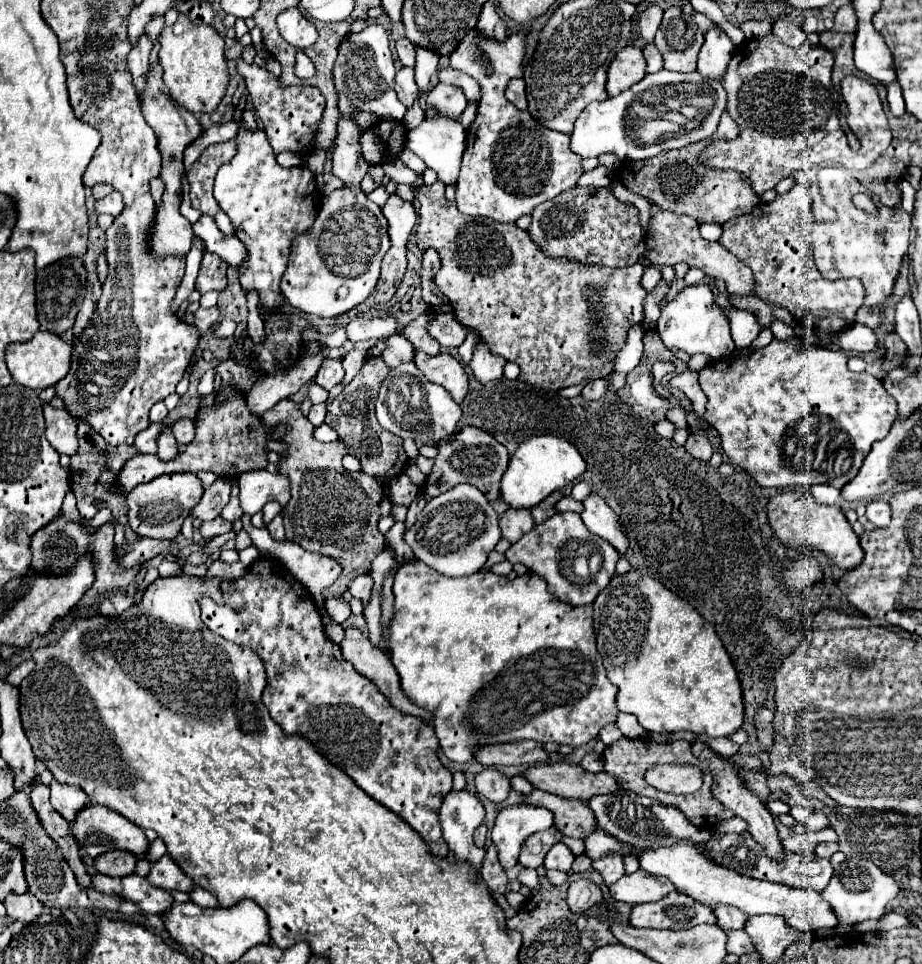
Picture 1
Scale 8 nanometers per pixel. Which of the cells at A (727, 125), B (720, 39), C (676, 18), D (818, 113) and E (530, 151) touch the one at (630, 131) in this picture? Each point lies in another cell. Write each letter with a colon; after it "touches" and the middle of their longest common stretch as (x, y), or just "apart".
A: touches (717, 125)
B: touches (707, 76)
C: touches (678, 71)
D: touches (726, 91)
E: touches (574, 150)

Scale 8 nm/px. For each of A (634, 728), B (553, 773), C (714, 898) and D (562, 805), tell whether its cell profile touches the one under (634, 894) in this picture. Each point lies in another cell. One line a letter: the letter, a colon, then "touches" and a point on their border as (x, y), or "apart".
A: apart
B: apart
C: touches (659, 875)
D: apart

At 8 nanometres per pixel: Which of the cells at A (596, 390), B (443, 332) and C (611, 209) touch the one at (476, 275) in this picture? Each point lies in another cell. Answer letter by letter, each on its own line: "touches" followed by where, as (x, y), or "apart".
A: touches (598, 378)
B: touches (459, 322)
C: touches (572, 260)

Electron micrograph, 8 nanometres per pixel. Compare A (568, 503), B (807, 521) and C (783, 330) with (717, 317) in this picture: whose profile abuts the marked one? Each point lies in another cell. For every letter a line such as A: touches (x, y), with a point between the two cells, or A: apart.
A: apart
B: apart
C: apart

